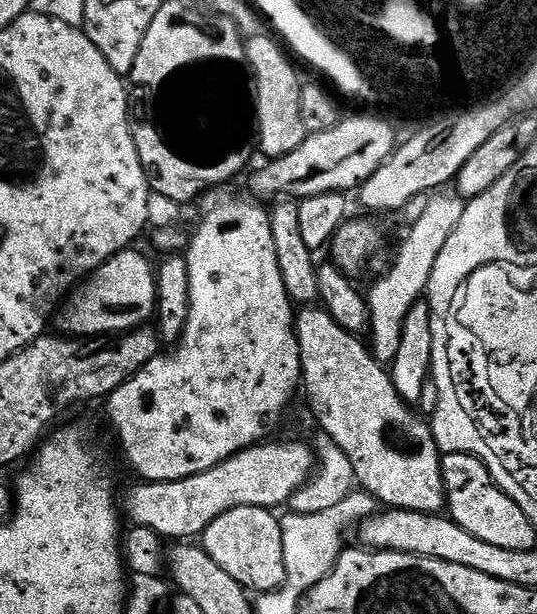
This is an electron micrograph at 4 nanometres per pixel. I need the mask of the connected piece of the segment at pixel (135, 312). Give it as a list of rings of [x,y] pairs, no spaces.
[[[133,248],[121,250],[113,258],[108,258],[107,261],[105,261],[98,270],[93,271],[92,274],[88,275],[88,277],[86,277],[84,281],[80,283],[79,288],[74,289],[72,293],[70,293],[68,297],[64,299],[63,305],[59,310],[59,318],[61,314],[60,333],[62,335],[72,336],[74,338],[84,338],[86,340],[93,340],[93,337],[95,337],[96,334],[113,334],[112,336],[120,336],[130,330],[136,330],[138,328],[144,327],[146,323],[148,323],[145,321],[147,321],[148,318],[150,321],[150,319],[154,317],[157,308],[157,279],[155,277],[155,270],[152,265],[149,267],[149,262],[144,258],[143,255],[136,254],[135,251],[136,249]]]

